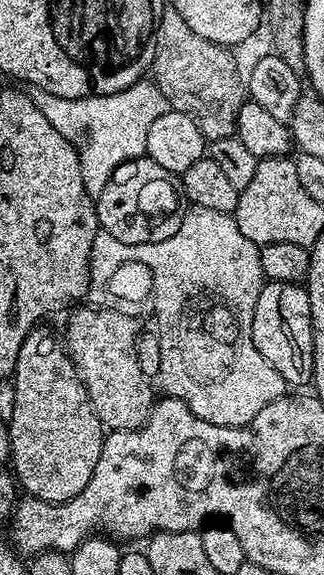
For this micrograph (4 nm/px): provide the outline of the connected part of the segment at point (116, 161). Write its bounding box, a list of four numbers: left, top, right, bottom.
[34,78,171,198]

